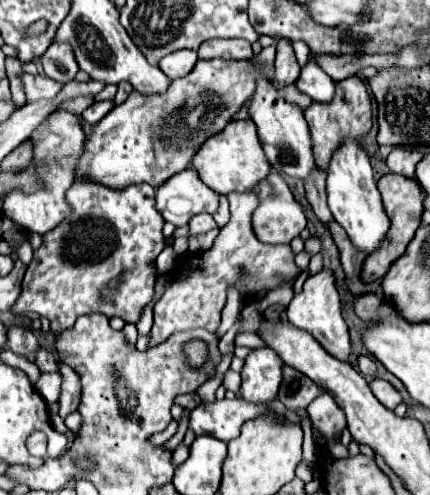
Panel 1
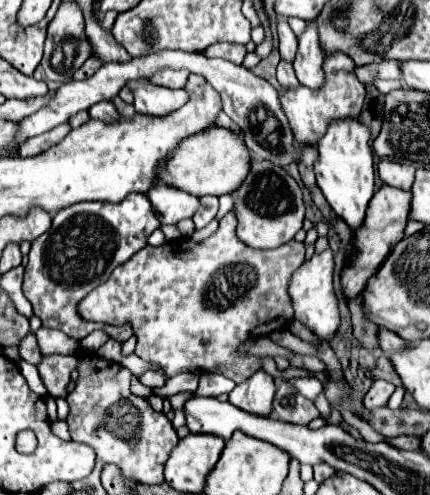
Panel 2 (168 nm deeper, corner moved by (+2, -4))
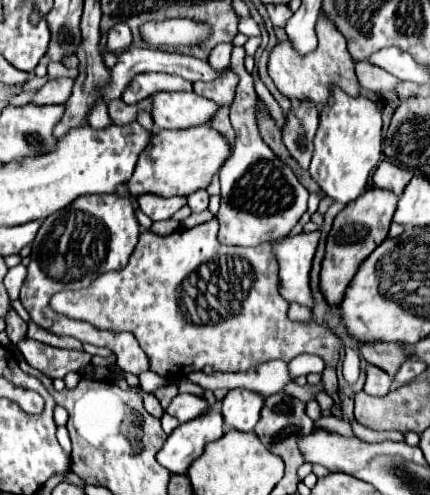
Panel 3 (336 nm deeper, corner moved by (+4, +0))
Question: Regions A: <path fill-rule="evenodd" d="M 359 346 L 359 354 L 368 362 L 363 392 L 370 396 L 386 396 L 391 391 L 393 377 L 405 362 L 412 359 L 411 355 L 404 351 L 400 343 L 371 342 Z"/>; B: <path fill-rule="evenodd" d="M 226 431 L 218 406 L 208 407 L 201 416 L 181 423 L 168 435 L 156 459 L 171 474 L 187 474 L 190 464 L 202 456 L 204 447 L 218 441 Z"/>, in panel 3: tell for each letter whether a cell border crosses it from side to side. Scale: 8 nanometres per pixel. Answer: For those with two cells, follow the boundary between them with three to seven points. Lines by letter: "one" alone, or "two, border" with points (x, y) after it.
A: two, border (368, 363), (381, 367), (392, 377)
B: one

